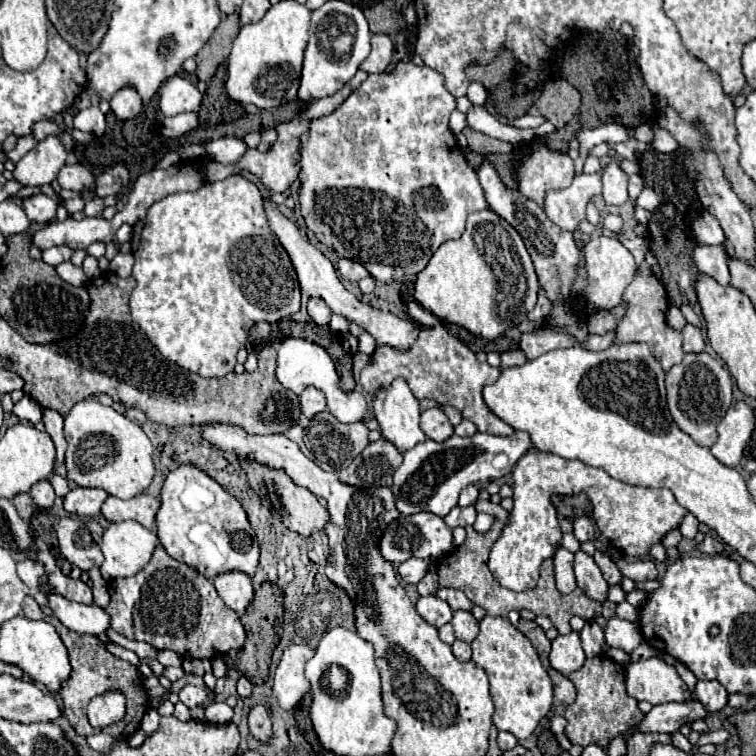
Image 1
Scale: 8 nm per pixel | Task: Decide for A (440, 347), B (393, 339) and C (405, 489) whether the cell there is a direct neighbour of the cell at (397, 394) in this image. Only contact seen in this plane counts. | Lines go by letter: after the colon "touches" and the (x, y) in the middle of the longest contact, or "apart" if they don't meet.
A: touches (392, 382)
B: apart
C: touches (415, 445)

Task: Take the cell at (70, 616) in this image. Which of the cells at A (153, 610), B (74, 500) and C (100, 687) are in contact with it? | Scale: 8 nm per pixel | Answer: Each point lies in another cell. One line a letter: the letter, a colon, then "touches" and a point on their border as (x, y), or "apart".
A: touches (109, 616)
B: apart
C: touches (71, 629)

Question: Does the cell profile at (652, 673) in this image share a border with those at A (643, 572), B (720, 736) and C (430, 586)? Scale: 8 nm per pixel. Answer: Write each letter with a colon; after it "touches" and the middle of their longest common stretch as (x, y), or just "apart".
A: apart
B: apart
C: apart

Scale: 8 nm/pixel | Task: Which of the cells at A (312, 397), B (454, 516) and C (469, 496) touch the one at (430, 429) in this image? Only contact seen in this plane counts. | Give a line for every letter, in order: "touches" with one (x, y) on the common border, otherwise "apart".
A: apart
B: apart
C: apart

